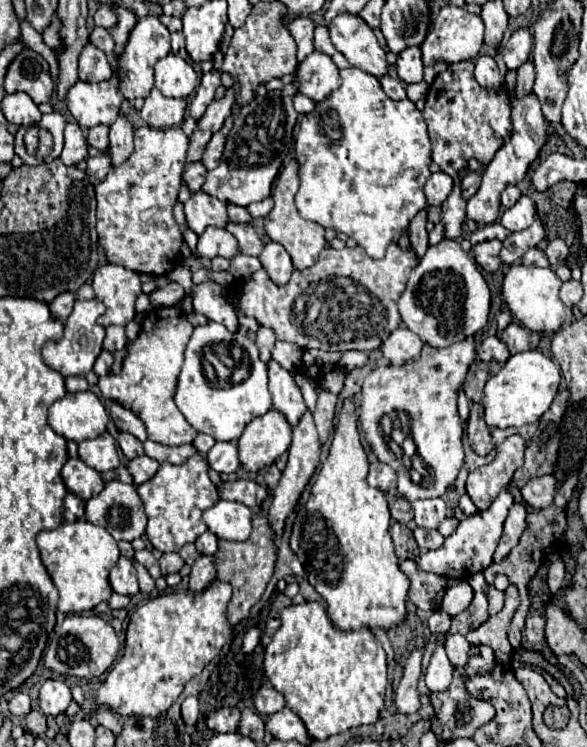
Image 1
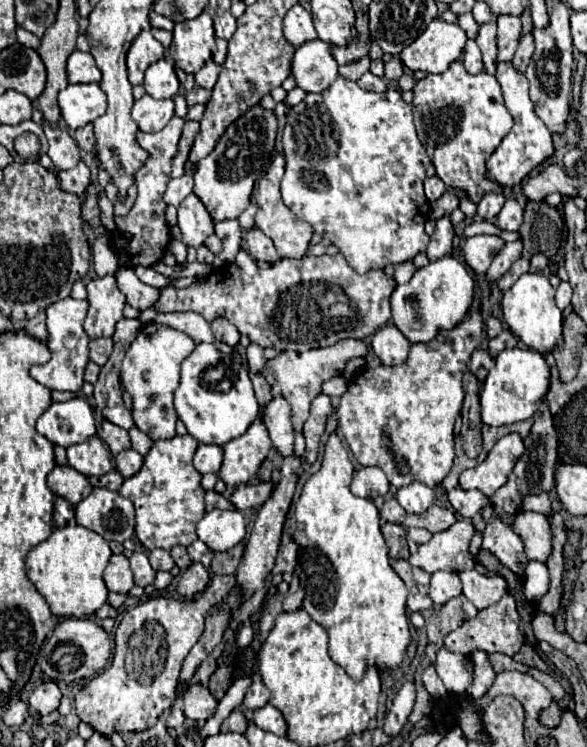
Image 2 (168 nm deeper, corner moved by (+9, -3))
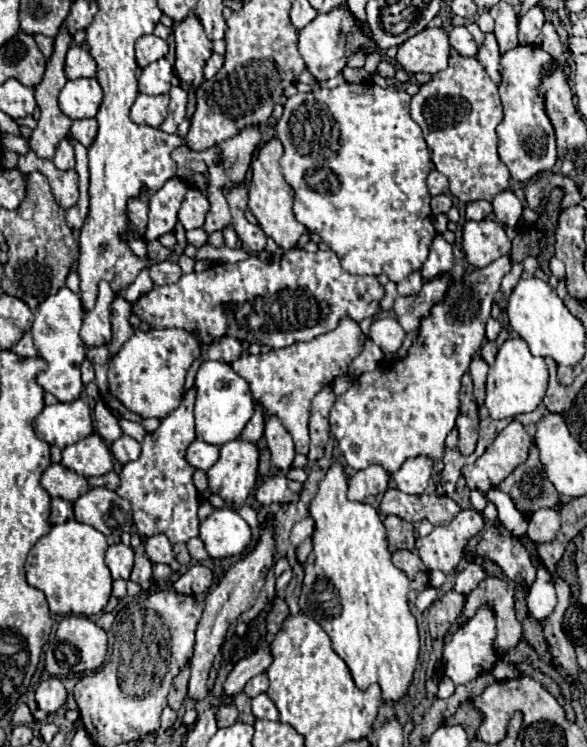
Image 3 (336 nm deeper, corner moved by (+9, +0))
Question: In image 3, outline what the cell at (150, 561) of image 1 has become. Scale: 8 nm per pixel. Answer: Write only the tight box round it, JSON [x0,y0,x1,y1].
[130,556,152,584]

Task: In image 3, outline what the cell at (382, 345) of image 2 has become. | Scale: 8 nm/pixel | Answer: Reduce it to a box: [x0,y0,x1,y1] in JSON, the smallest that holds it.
[370,316,404,354]

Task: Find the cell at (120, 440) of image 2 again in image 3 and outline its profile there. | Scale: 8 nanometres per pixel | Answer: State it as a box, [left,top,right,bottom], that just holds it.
[94,400,122,444]

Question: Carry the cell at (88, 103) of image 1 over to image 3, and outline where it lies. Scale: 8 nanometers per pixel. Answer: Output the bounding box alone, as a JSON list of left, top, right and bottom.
[58,78,102,120]

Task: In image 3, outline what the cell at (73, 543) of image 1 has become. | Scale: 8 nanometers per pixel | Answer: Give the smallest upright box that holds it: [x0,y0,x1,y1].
[26,520,112,614]

